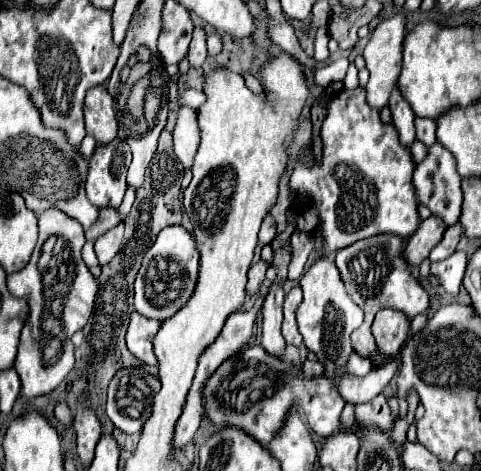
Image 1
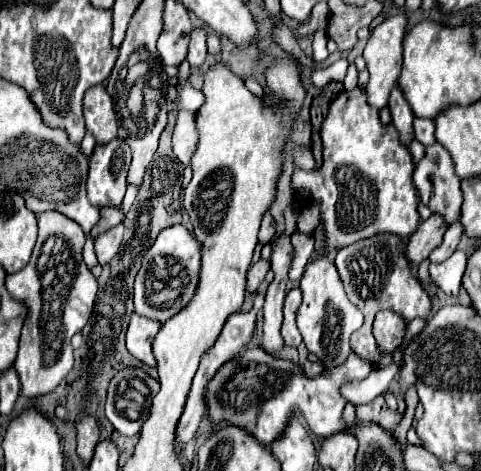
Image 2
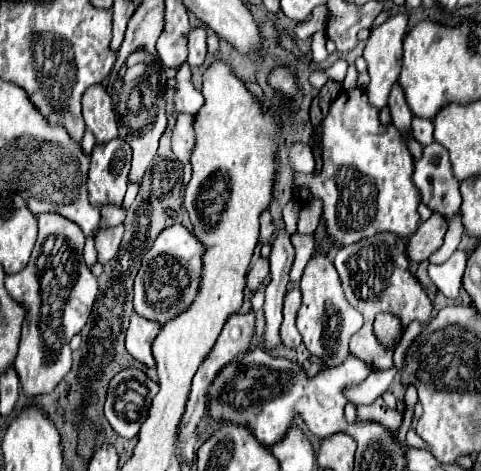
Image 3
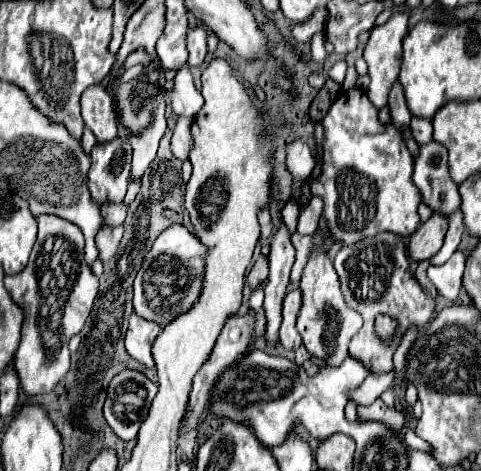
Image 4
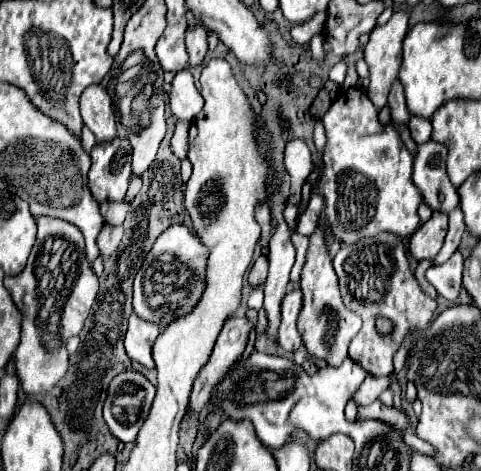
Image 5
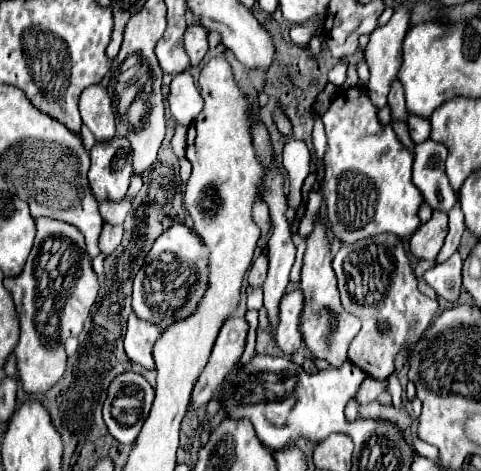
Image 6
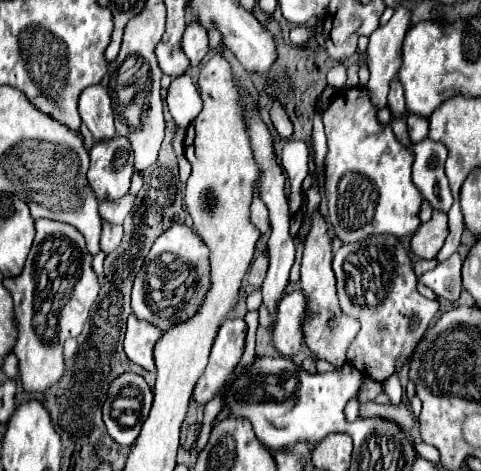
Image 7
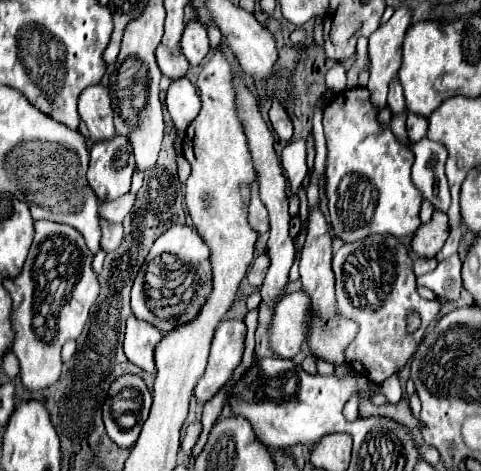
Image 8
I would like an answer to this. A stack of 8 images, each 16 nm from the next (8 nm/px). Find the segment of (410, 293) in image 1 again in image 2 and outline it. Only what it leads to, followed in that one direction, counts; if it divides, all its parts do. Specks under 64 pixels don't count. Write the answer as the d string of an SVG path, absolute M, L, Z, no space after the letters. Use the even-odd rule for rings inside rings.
M376 234L372 238L358 240L356 244L340 248L336 254L336 268L340 270L348 298L364 312L362 328L352 334L352 352L362 356L364 360L370 360L378 368L392 364L392 356L380 354L380 348L376 346L376 340L372 336L372 322L376 312L394 310L400 312L408 322L416 316L430 316L430 296L426 294L418 278L412 276L412 270L404 256L402 238L394 234Z

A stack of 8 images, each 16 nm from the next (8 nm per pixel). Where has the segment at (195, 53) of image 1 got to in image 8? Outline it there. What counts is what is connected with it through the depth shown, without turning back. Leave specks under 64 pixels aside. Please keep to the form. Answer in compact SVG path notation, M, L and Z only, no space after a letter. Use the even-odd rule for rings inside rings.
M188 22L186 30L182 34L182 52L188 58L190 66L198 66L204 56L210 52L206 28L200 22Z

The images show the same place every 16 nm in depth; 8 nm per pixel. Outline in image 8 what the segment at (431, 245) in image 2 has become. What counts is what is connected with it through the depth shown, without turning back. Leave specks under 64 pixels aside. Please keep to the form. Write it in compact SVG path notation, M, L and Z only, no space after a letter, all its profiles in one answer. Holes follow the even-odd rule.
M434 210L432 220L422 224L416 230L416 234L412 238L412 250L420 258L434 258L438 254L438 250L442 248L442 244L446 242L448 232L450 232L448 216L440 210Z

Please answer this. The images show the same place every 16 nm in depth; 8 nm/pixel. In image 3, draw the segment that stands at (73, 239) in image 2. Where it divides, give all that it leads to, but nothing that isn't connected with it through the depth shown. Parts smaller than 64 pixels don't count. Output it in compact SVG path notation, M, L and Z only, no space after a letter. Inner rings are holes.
M44 212L38 216L38 242L28 266L6 276L6 290L26 306L26 320L14 370L18 372L22 392L28 398L52 392L70 372L70 338L84 328L92 312L98 294L98 280L84 264L84 240L86 238L78 224L56 212Z

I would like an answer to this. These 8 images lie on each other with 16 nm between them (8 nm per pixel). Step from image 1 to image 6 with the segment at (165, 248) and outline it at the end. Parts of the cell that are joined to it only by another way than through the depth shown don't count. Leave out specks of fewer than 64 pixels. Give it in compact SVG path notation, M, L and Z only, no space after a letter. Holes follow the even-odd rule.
M174 224L156 238L148 252L144 266L134 278L132 308L138 318L148 320L162 330L172 322L190 316L200 304L208 286L208 248L200 242L200 236L184 224Z

